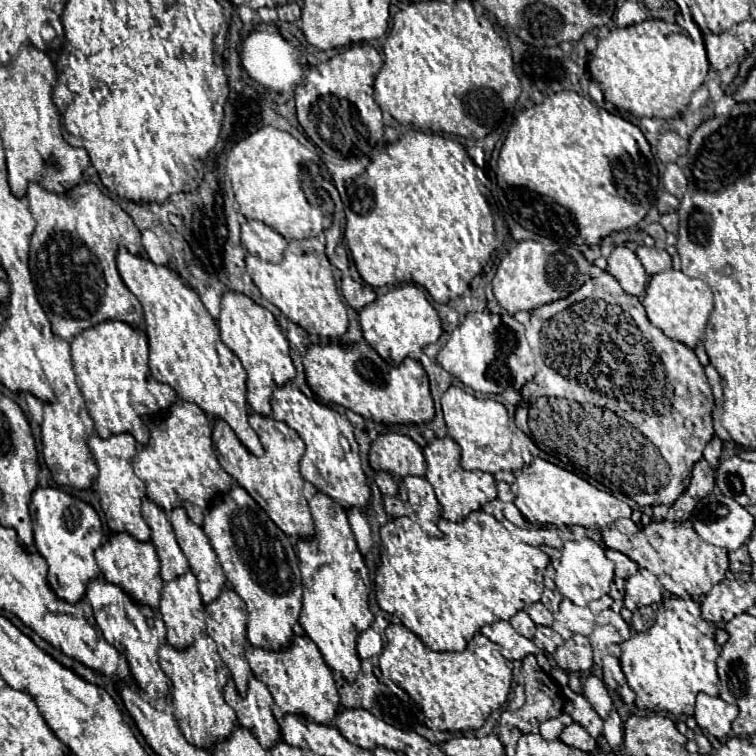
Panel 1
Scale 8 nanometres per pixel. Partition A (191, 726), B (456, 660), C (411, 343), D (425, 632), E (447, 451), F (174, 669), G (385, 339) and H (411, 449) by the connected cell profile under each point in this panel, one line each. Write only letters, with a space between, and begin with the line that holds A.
A F
B
C G
D
E
H

